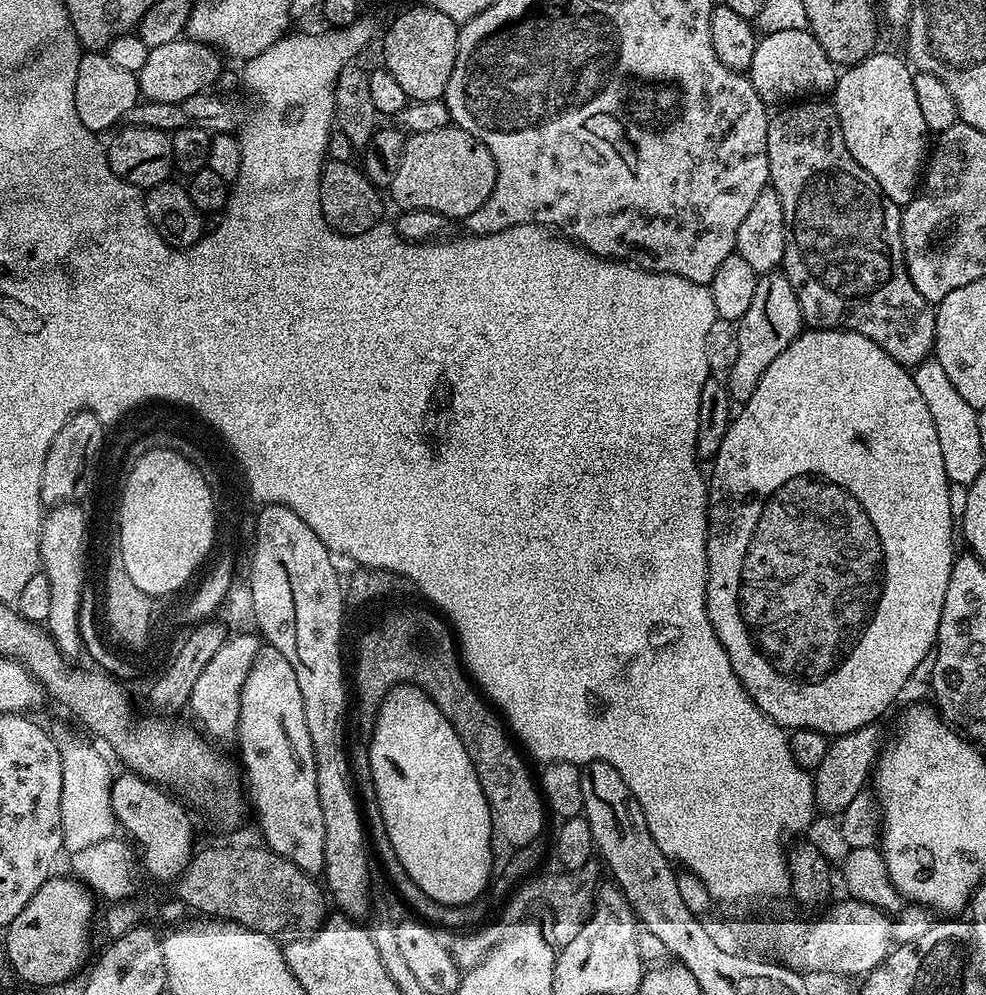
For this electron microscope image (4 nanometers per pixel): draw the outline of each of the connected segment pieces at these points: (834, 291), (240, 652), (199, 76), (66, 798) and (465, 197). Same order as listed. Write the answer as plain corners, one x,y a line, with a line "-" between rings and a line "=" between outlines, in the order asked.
808,98
803,102
792,102
776,110
781,110
781,112
773,111
766,130
766,154
770,162
768,178
770,187
778,194
778,198
782,198
782,210
784,211
786,246
784,247
782,271
786,274
790,286
794,286
800,313
809,329
838,328
845,332
857,332
862,334
862,338
870,338
870,342
882,346
882,350
886,350
886,354
890,354
890,358
894,358
894,362
903,364
909,370
915,369
916,365
933,355
936,347
936,308
929,300
922,298
922,294
918,294
918,290
914,290
914,282
910,282
902,246
902,230
900,229
902,208
880,190
878,182
847,152
846,142
843,141
842,126
839,124
839,115
833,105
828,102
819,104
819,102
821,102
819,99
=
248,632
242,633
241,636
229,635
225,644
214,654
214,658
206,663
205,669
199,674
186,708
187,711
192,711
191,723
205,737
213,736
213,738
208,737
213,741
237,739
236,727
240,724
240,691
261,647
262,640
259,635
251,636
=
181,38
174,42
166,42
163,46
149,48
146,62
143,63
138,79
140,94
145,101
178,102
186,98
198,96
209,91
208,88
217,83
222,71
221,53
197,40
=
60,726
53,729
53,740
62,758
62,838
67,853
86,850
97,842
111,839
117,831
116,815
110,802
114,779
107,760
86,741
=
449,126
426,134
412,134
405,139
402,162
398,174
394,174
390,193
397,209
430,210
449,221
460,222
490,198
495,181
496,163
490,150
486,150
474,134

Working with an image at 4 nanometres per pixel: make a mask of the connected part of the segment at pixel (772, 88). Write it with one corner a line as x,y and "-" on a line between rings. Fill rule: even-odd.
809,29
782,30
767,33
757,41
748,77
765,105
776,106
791,100
822,96
826,91
829,93
837,82
838,70

